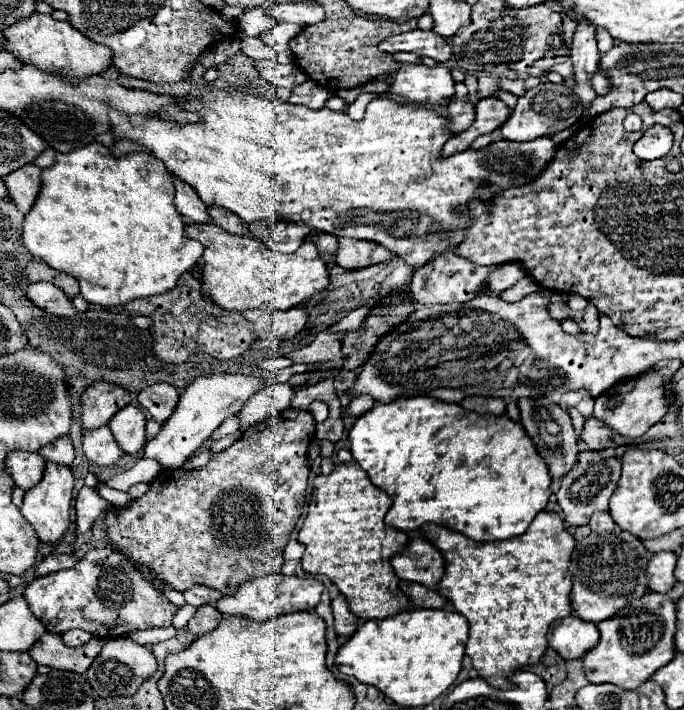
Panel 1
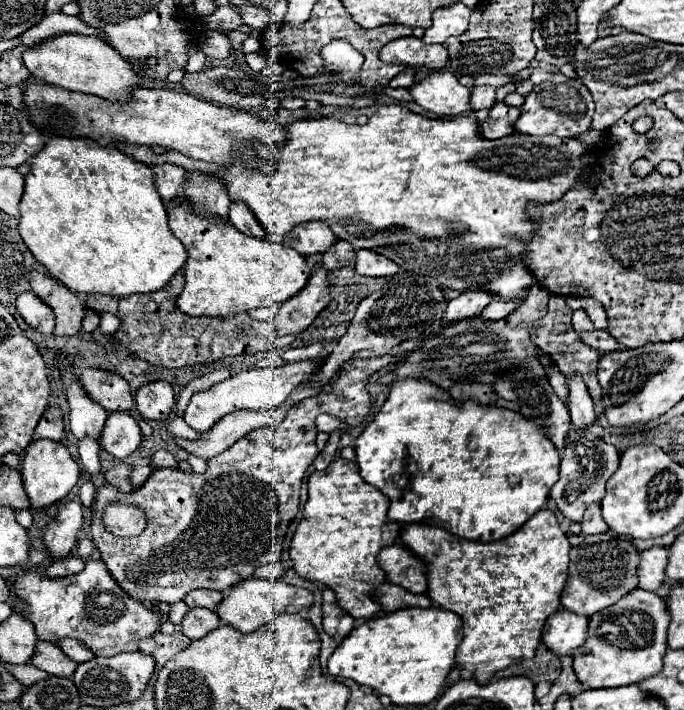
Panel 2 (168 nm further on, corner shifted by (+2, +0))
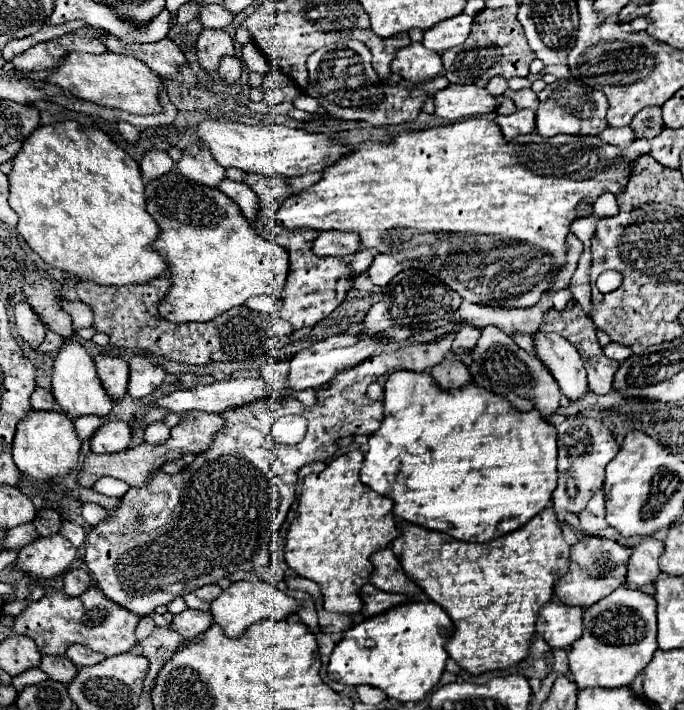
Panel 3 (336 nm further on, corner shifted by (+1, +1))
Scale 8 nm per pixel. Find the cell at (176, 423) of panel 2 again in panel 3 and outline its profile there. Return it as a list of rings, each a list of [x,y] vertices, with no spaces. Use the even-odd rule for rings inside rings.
[[[162,420],[150,424],[150,426],[146,428],[146,432],[144,432],[144,442],[146,442],[146,444],[152,444],[152,446],[164,444],[168,438],[170,438],[170,428],[168,428]]]

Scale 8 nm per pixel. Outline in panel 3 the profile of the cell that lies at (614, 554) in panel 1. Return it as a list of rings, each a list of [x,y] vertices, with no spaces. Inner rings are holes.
[[[584,536],[570,548],[570,568],[568,572],[556,580],[554,594],[560,602],[568,606],[580,606],[588,608],[596,602],[600,602],[604,596],[614,592],[618,586],[622,586],[626,580],[626,562],[630,556],[630,548],[620,546],[618,542],[608,542],[596,536]]]

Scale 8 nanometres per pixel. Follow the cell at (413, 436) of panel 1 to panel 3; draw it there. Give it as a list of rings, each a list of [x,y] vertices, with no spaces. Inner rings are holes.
[[[398,370],[388,376],[388,380],[384,384],[384,420],[382,420],[380,430],[370,436],[368,446],[370,446],[370,450],[368,450],[362,470],[360,470],[362,484],[366,484],[368,488],[372,488],[374,492],[378,492],[382,496],[392,498],[396,516],[400,516],[412,524],[418,524],[422,528],[428,528],[428,530],[446,532],[448,536],[462,540],[462,542],[490,542],[508,532],[518,530],[520,526],[524,526],[530,518],[534,518],[538,512],[542,512],[548,506],[548,502],[552,500],[552,492],[556,490],[556,478],[558,478],[556,428],[552,424],[548,424],[538,410],[520,412],[504,396],[492,394],[490,390],[484,390],[476,384],[468,384],[468,386],[454,388],[454,390],[444,390],[432,380],[432,376],[428,372]]]

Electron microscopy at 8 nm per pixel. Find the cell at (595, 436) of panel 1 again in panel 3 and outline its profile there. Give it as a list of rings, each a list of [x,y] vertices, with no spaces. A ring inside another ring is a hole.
[[[534,332],[534,350],[536,356],[546,364],[550,374],[560,386],[560,392],[568,400],[578,400],[588,390],[588,380],[584,372],[584,364],[580,360],[580,354],[568,340],[564,340],[560,334],[544,334]]]

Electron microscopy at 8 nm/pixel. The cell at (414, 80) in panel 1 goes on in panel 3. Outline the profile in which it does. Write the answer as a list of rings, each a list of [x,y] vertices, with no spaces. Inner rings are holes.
[[[450,84],[446,90],[440,90],[434,96],[436,102],[436,116],[446,120],[460,120],[470,116],[490,114],[498,108],[498,102],[486,88],[478,88],[474,84],[460,86]]]

